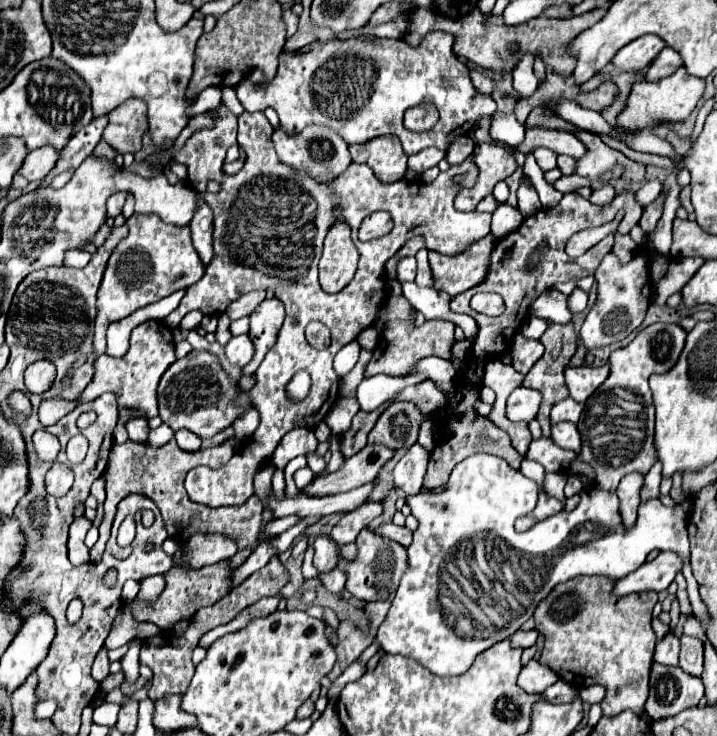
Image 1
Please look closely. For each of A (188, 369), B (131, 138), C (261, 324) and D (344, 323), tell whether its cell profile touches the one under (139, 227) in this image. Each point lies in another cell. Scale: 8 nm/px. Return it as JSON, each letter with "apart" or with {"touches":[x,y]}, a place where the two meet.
{"A":"apart","B":"apart","C":"apart","D":{"touches":[198,280]}}

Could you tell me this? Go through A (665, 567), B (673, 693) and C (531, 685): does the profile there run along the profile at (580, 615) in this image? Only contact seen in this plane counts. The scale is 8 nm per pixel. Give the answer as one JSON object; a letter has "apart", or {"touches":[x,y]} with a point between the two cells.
{"A":{"touches":[632,592]},"B":{"touches":[649,688]},"C":{"touches":[549,668]}}

